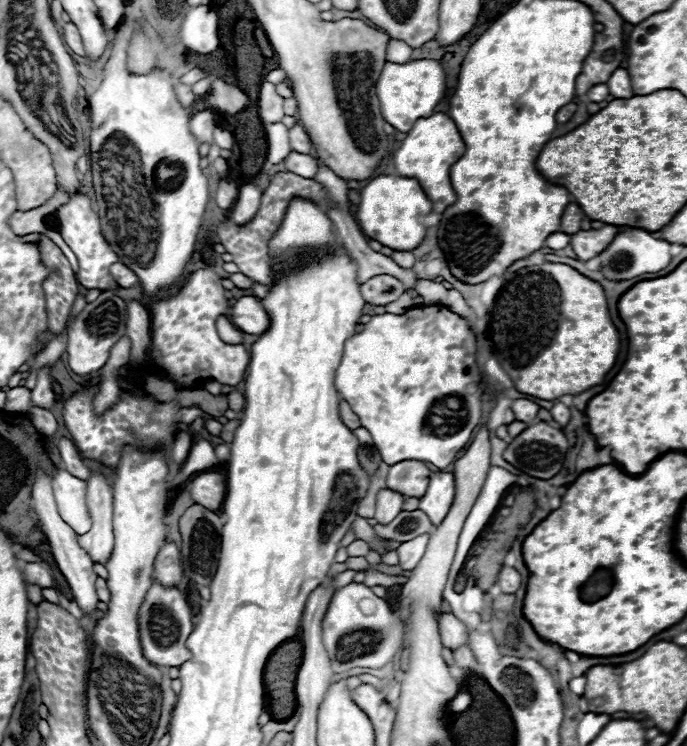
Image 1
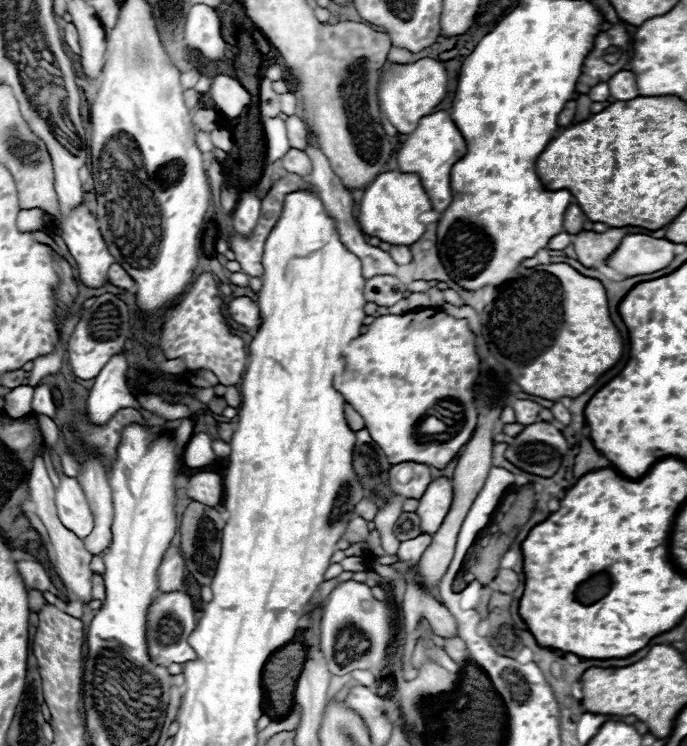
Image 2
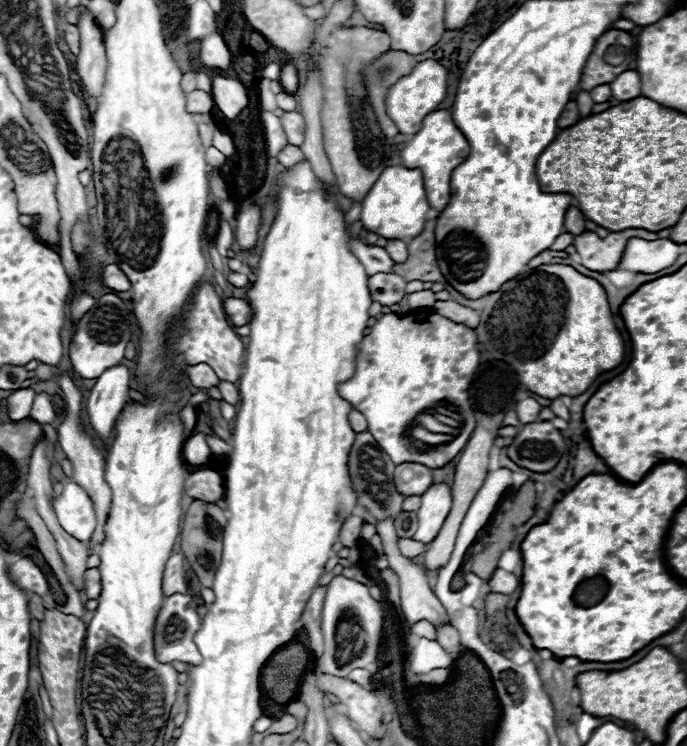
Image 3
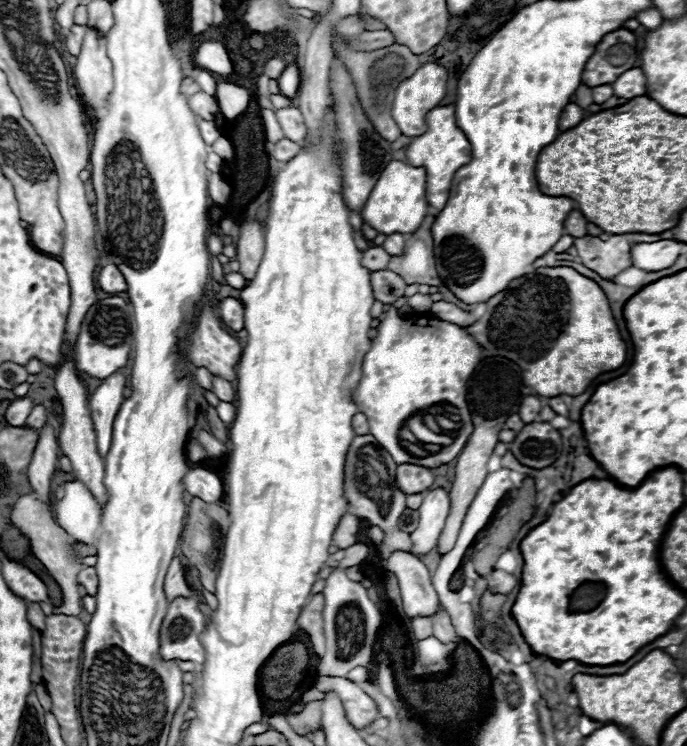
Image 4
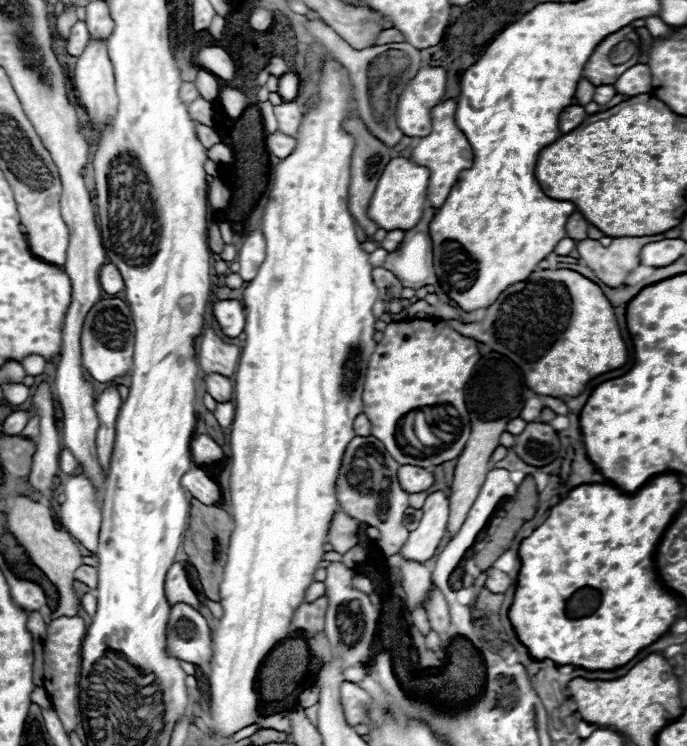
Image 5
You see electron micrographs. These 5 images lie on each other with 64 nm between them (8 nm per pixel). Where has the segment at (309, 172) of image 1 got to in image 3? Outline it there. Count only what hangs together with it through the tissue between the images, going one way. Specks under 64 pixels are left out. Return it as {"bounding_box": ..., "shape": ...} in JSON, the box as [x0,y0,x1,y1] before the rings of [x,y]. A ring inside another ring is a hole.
{"bounding_box":[278,144,304,168],"shape":[[[288,144],[288,146],[278,154],[278,162],[280,162],[284,168],[292,168],[292,166],[296,166],[296,164],[302,162],[302,160],[304,160],[302,150],[300,150],[298,146],[292,146],[292,144]]]}

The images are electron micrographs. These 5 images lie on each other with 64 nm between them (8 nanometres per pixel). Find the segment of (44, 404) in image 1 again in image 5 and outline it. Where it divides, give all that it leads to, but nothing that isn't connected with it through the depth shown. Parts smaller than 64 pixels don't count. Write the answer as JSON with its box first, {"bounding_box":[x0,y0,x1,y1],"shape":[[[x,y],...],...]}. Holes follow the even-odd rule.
{"bounding_box":[22,414,40,440],"shape":[[[32,414],[22,434],[28,436],[28,438],[32,438],[32,440],[36,440],[38,438],[38,432],[40,432],[40,418],[38,418],[38,414]]]}

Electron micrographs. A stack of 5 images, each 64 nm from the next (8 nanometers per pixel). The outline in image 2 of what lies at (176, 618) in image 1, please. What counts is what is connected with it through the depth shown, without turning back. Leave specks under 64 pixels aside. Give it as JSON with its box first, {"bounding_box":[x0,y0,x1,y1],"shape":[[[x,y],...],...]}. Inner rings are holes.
{"bounding_box":[146,592,196,666],"shape":[[[158,592],[146,612],[146,644],[152,662],[170,666],[172,662],[184,664],[188,660],[196,660],[196,652],[188,646],[188,636],[194,632],[194,628],[196,620],[192,598],[184,592]]]}

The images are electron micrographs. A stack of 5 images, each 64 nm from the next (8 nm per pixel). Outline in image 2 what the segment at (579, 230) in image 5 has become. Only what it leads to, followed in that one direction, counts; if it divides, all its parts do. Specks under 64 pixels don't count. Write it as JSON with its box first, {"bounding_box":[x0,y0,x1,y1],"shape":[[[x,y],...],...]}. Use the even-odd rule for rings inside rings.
{"bounding_box":[564,204,586,234],"shape":[[[578,204],[568,206],[568,210],[564,212],[564,232],[568,232],[568,234],[578,234],[578,232],[582,232],[584,220],[586,220],[586,216],[584,216],[584,212],[580,210]]]}

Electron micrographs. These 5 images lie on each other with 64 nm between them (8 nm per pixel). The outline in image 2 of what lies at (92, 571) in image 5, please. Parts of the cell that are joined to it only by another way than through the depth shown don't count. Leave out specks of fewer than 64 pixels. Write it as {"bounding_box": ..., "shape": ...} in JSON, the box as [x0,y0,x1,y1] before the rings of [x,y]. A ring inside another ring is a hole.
{"bounding_box":[92,574,106,600],"shape":[[[100,574],[92,576],[92,598],[94,600],[104,600],[106,598],[106,588],[104,588],[104,580]]]}

